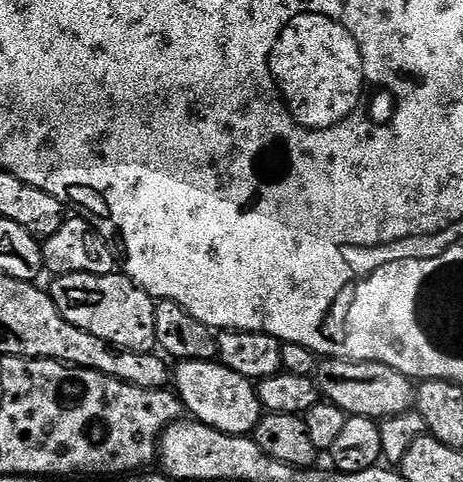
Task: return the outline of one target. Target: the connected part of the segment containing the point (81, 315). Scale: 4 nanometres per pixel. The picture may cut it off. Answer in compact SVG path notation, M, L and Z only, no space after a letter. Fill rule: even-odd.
M123 273L111 275L57 275L51 280L50 294L54 305L58 305L58 313L70 321L70 325L78 325L78 329L86 329L86 333L94 333L94 337L102 337L102 341L110 341L110 345L121 347L134 353L155 352L156 346L156 304L157 300L147 295L135 281Z

